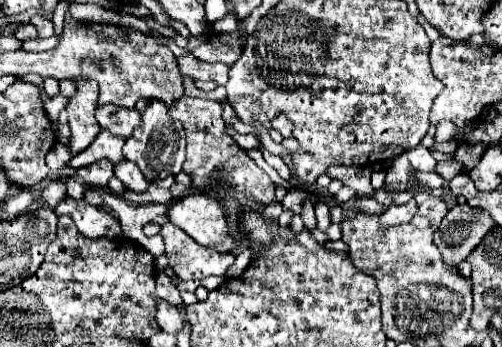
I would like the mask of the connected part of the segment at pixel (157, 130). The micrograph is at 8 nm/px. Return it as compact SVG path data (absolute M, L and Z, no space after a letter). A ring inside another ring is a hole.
M151 100L143 114L143 130L135 130L135 134L125 142L123 156L139 166L147 182L177 176L183 172L185 162L185 130L177 120L169 116L169 110L159 100Z

